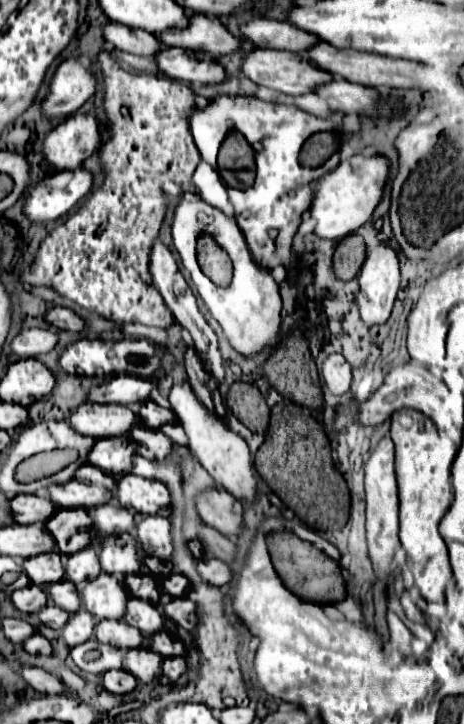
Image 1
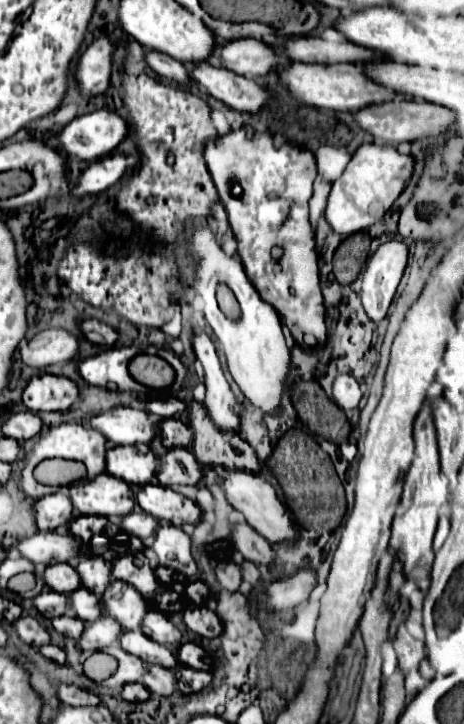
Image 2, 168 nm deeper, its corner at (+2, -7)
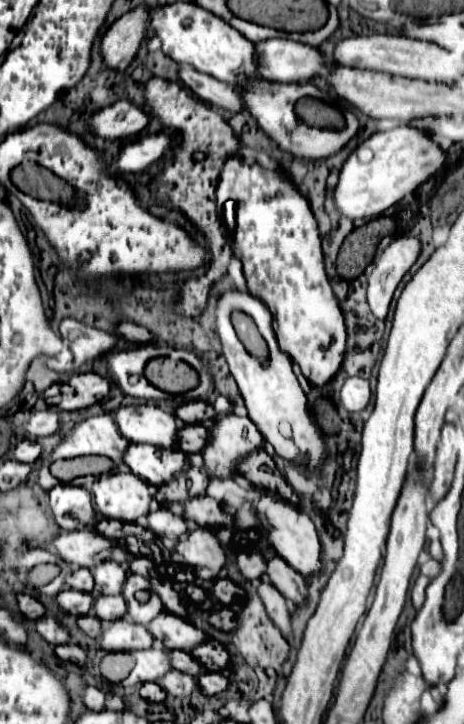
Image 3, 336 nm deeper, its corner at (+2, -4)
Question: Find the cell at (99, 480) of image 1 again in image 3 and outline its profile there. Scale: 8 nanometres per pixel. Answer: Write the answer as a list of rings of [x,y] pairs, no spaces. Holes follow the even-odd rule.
[[[113,473],[101,477],[93,485],[91,493],[97,513],[119,521],[137,521],[145,517],[153,499],[151,487],[133,473]]]

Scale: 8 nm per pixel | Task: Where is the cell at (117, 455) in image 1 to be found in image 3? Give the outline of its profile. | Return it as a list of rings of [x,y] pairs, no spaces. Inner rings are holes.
[[[133,443],[125,453],[125,463],[143,481],[161,487],[161,483],[169,483],[189,465],[189,457],[183,451]]]

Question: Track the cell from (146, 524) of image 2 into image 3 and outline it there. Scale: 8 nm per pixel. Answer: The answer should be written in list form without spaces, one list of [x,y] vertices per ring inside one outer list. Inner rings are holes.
[[[157,509],[151,511],[147,515],[147,527],[157,533],[159,537],[171,539],[171,541],[179,541],[179,537],[183,537],[189,531],[189,523],[187,519],[183,519],[183,515],[171,511],[171,509]]]

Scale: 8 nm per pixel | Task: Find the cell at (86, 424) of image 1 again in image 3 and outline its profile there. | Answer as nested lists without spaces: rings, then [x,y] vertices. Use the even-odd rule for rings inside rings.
[[[155,403],[129,405],[113,413],[121,433],[133,443],[149,443],[155,447],[173,447],[177,443],[175,415],[163,411]]]

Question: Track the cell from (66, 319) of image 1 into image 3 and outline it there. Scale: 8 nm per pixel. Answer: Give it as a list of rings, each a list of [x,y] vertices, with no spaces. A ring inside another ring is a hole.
[[[123,321],[123,323],[119,325],[119,333],[121,333],[127,341],[131,341],[131,343],[141,343],[141,345],[145,345],[145,343],[153,343],[153,341],[155,341],[155,337],[151,335],[151,331],[147,331],[147,329],[141,327],[141,325],[135,325],[135,323],[131,323],[131,321]]]

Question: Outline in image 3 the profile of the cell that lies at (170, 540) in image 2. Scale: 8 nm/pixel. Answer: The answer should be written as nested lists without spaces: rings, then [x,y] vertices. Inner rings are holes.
[[[201,527],[183,537],[175,551],[183,555],[185,563],[191,565],[195,575],[201,579],[217,579],[227,563],[225,549],[221,547],[217,535]]]

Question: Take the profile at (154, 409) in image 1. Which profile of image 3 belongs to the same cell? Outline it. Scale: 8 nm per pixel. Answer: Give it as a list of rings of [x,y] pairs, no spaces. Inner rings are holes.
[[[187,425],[185,429],[179,431],[179,443],[177,447],[187,453],[201,453],[203,451],[203,443],[207,443],[207,429],[203,425]]]

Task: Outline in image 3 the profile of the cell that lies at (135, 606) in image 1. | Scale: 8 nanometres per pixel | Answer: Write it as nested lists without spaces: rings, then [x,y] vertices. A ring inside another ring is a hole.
[[[163,611],[159,617],[155,617],[149,623],[149,631],[169,651],[183,649],[183,651],[191,653],[201,641],[207,639],[207,635],[201,629],[197,629],[195,625],[191,625],[185,619],[173,615],[173,613],[167,613],[167,611]]]

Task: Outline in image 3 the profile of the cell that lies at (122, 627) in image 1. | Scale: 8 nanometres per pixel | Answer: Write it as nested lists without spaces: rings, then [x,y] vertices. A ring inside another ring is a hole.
[[[169,651],[169,657],[171,657],[173,669],[177,669],[177,671],[183,671],[183,673],[193,675],[193,677],[201,675],[201,671],[203,671],[199,661],[193,655],[185,653],[185,651]]]

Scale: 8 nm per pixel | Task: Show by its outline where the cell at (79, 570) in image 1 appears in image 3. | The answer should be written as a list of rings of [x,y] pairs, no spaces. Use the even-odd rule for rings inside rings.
[[[103,561],[101,565],[91,569],[95,577],[95,593],[97,595],[119,595],[123,583],[127,579],[125,569],[115,561]]]

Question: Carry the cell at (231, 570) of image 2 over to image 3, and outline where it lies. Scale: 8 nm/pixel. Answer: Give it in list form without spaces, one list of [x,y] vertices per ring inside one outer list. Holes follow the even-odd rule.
[[[241,553],[237,557],[237,567],[245,579],[261,579],[267,573],[267,561],[261,553]]]

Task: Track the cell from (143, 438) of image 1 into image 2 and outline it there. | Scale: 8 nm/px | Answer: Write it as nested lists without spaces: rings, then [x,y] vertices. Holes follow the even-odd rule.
[[[179,448],[179,462],[177,462],[177,452],[167,450],[159,458],[157,480],[165,488],[183,486],[183,484],[197,484],[201,480],[201,466],[197,464],[195,456],[191,452],[187,452],[185,448]]]

